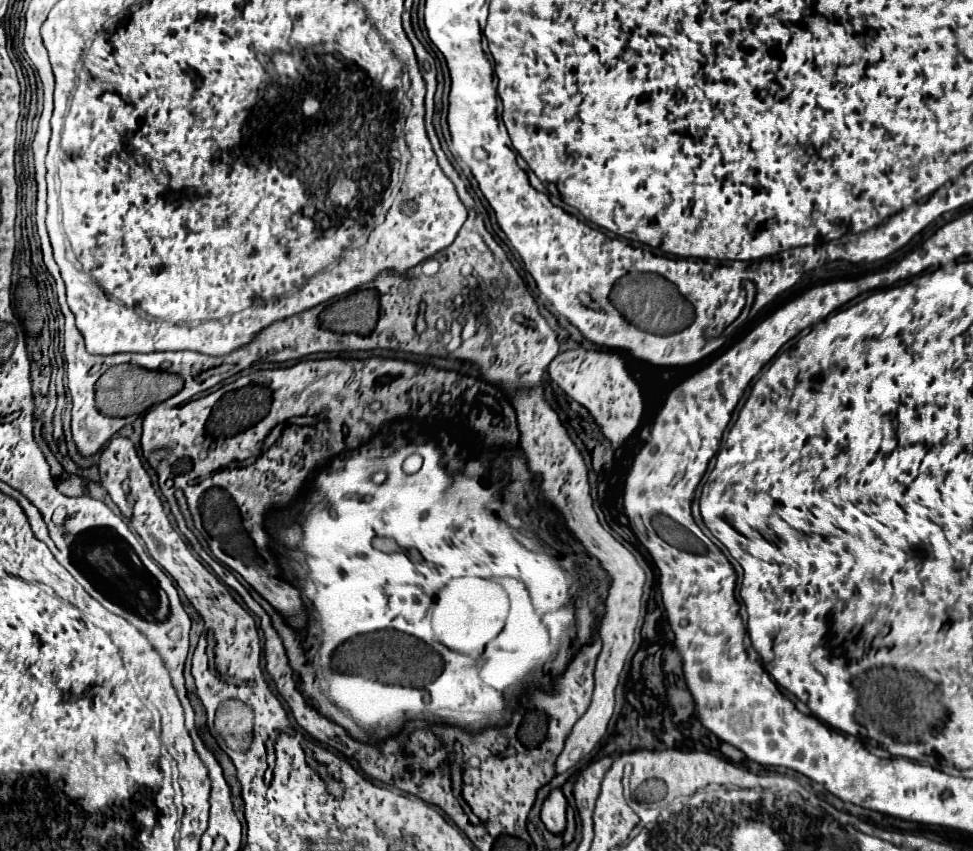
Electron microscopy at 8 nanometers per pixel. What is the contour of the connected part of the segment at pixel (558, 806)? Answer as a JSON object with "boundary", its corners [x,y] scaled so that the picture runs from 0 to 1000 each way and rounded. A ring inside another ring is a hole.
{"boundary":[[[568,927],[556,951],[556,965],[562,969],[566,979],[577,979],[581,974],[581,951],[583,941],[577,932],[577,927]]]}

